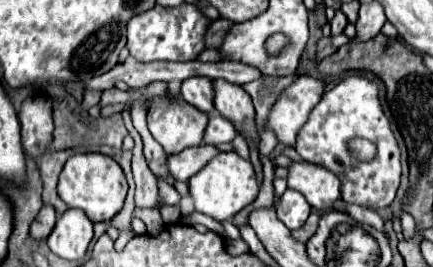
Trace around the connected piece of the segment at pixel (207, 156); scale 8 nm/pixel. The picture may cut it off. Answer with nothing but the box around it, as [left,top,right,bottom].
[167,146,219,182]

